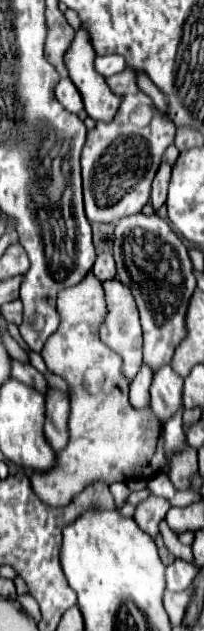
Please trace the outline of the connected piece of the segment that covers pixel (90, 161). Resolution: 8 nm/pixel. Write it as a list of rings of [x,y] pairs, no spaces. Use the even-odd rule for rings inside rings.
[[[131,67],[107,77],[107,83],[115,95],[123,97],[121,105],[109,123],[97,121],[95,127],[87,131],[87,141],[81,151],[85,213],[89,221],[97,223],[115,223],[119,217],[127,217],[143,209],[149,201],[151,181],[159,169],[163,153],[175,139],[175,125],[171,125],[171,119],[155,109],[151,97],[137,87],[135,71]],[[139,105],[149,105],[153,113],[145,127],[131,123],[131,115]]]

